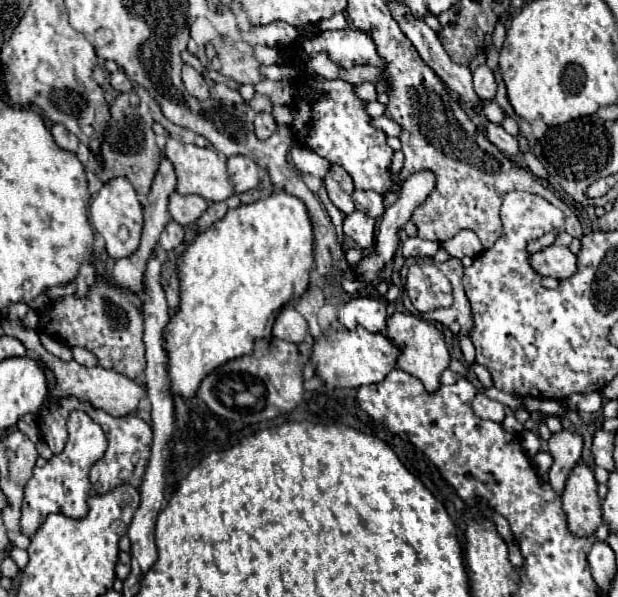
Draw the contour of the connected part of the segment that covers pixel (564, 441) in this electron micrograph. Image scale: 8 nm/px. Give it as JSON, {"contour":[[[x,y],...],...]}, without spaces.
{"contour":[[[568,429],[552,435],[552,439],[548,441],[548,451],[554,457],[554,465],[550,467],[548,477],[550,477],[552,487],[556,487],[556,491],[560,493],[564,491],[566,477],[572,471],[572,467],[578,463],[582,447],[584,447],[582,433],[568,431]]]}

